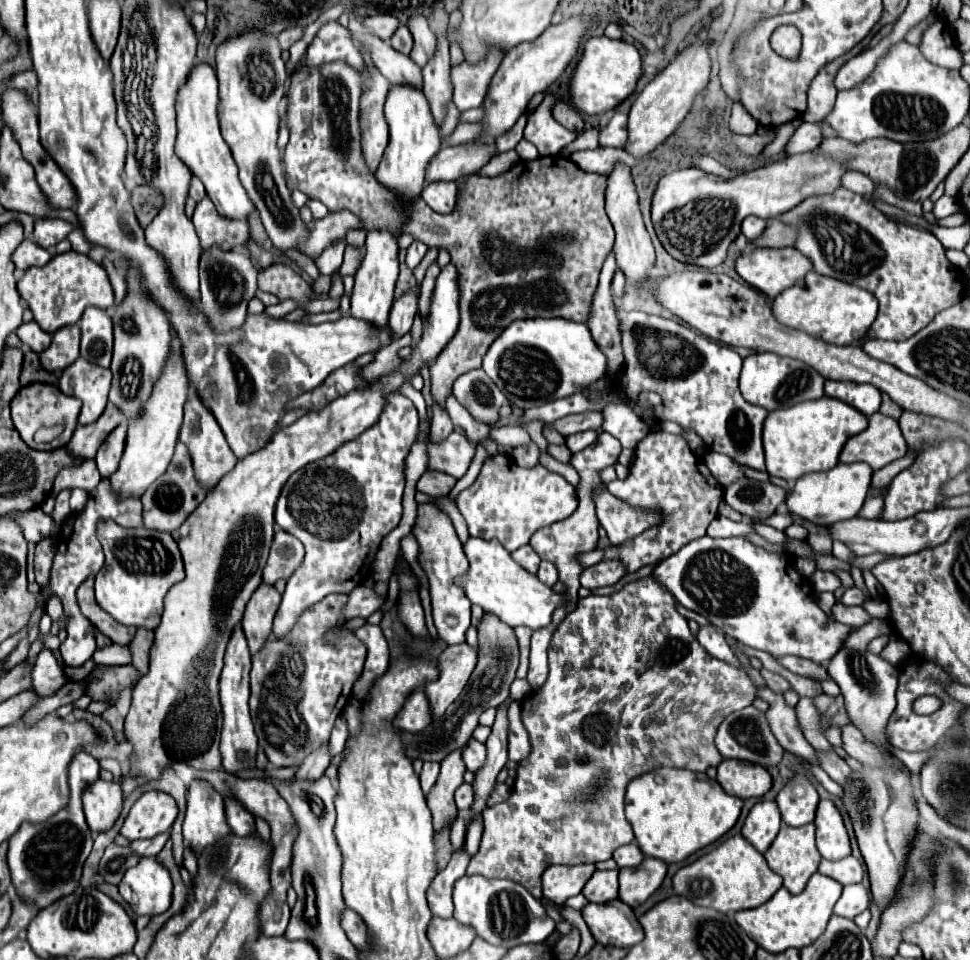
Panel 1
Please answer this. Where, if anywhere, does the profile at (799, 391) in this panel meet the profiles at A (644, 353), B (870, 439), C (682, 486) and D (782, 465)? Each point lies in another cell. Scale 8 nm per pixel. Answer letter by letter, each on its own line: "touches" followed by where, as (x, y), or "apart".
A: touches (743, 395)
B: apart
C: apart
D: touches (796, 403)

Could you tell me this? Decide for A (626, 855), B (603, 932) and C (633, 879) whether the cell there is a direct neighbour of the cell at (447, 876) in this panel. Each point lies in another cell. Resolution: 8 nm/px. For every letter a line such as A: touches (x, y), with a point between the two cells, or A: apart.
A: apart
B: apart
C: apart

